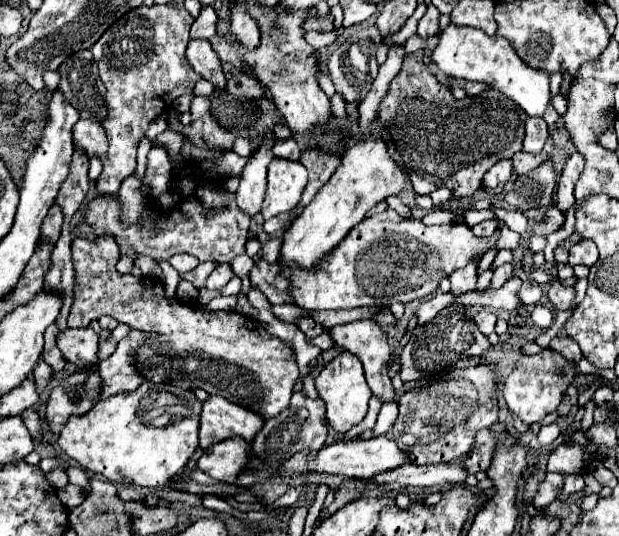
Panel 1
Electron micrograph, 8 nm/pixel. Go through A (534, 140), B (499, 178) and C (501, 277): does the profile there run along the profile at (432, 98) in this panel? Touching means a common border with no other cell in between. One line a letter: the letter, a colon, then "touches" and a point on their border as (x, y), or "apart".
A: touches (524, 132)
B: touches (490, 168)
C: apart

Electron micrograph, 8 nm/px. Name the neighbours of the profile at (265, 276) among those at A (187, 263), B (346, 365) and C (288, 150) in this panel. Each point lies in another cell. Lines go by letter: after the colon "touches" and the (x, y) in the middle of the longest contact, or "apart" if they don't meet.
A: apart
B: apart
C: apart

